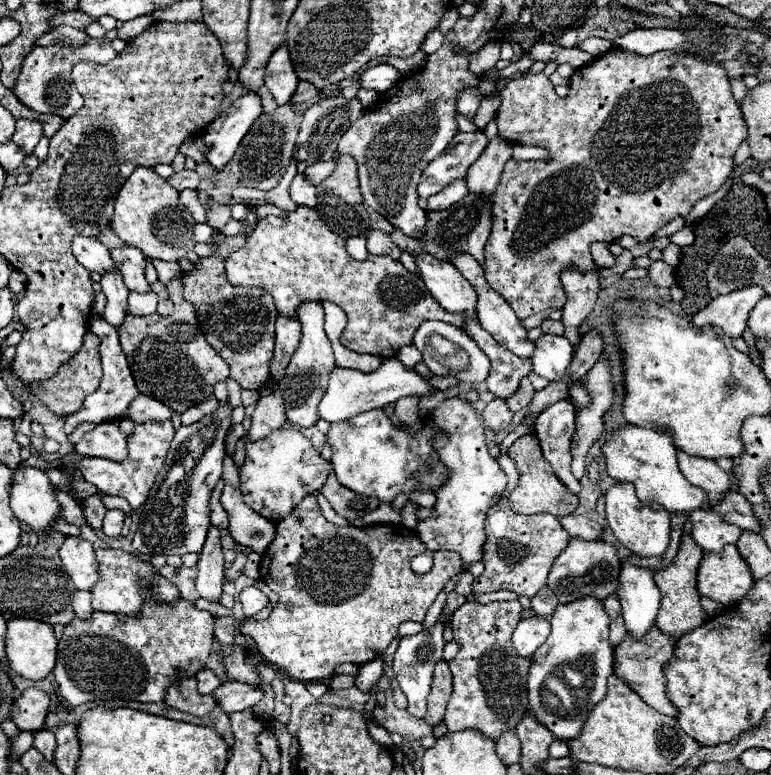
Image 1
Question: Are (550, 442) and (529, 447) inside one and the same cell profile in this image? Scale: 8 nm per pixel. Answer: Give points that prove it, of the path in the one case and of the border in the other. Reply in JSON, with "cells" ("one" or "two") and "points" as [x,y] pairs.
{"cells":"two","points":[[533,432],[539,439],[545,460],[552,466],[557,478],[573,494],[578,495]]}

